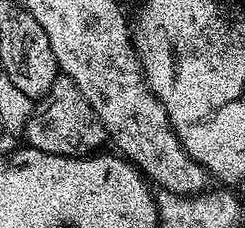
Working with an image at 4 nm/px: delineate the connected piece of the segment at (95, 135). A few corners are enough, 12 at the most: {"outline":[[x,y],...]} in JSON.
{"outline":[[55,78],[21,134],[70,158],[109,142],[73,80]]}

